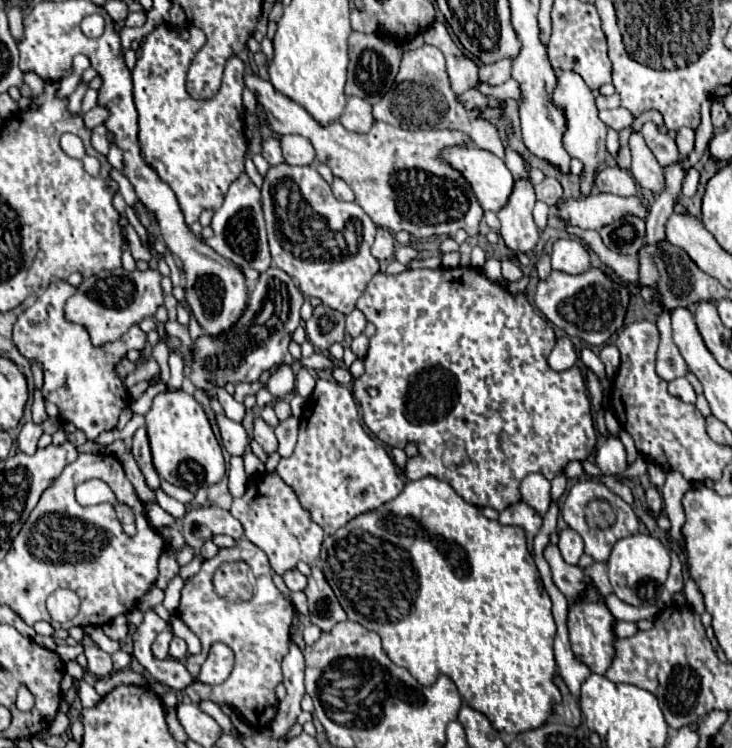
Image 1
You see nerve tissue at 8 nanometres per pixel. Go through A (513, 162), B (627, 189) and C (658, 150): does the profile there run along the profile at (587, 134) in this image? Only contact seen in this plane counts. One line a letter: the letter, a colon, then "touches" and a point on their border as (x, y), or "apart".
A: apart
B: touches (596, 175)
C: apart

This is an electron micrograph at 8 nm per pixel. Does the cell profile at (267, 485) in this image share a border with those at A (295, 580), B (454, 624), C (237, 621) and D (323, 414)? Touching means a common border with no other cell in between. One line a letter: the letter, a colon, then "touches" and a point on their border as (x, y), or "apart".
A: touches (287, 570)
B: touches (320, 550)
C: touches (260, 550)
D: touches (301, 502)

